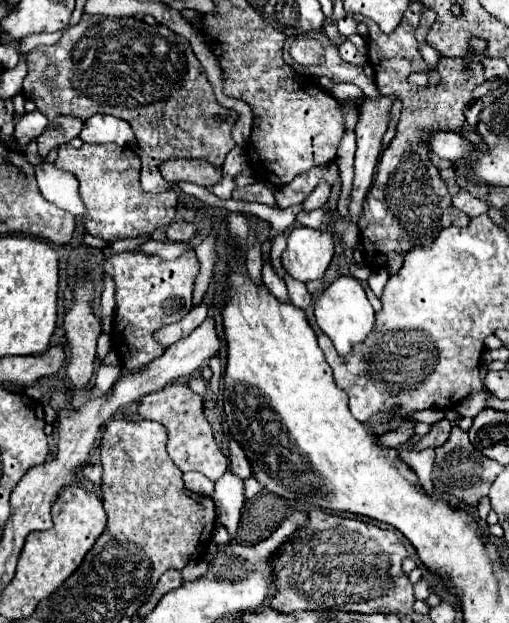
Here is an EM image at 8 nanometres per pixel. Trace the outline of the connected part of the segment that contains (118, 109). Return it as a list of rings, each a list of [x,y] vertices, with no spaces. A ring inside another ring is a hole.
[[[81,16],[81,22],[65,30],[63,38],[45,48],[35,48],[29,54],[29,72],[23,80],[23,96],[35,102],[37,110],[43,112],[49,122],[55,122],[57,114],[71,114],[79,120],[87,120],[93,114],[111,114],[131,124],[137,144],[141,146],[141,186],[147,192],[169,190],[171,184],[161,176],[159,164],[173,158],[205,158],[213,166],[221,168],[225,156],[235,148],[231,128],[235,122],[215,122],[215,114],[227,112],[215,98],[213,86],[207,80],[205,68],[197,60],[191,44],[185,36],[175,34],[163,24],[149,26],[139,16],[131,18],[107,18],[107,16]],[[49,66],[57,68],[55,78],[45,78]]]

